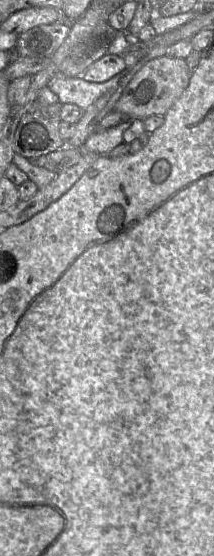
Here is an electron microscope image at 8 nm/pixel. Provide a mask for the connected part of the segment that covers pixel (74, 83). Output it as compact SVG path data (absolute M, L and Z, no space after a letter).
M56 76L48 86L37 90L38 97L47 103L72 104L86 109L108 90L109 79L88 83L73 77Z

